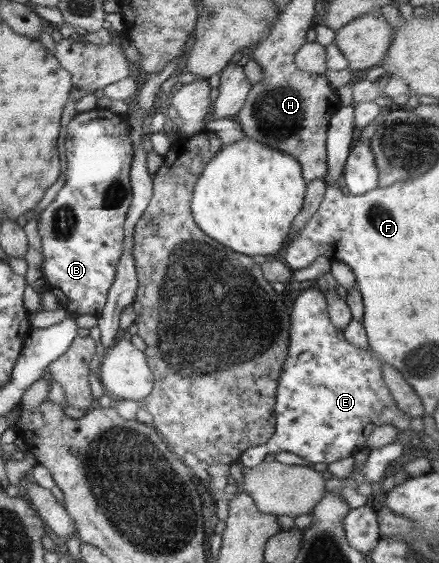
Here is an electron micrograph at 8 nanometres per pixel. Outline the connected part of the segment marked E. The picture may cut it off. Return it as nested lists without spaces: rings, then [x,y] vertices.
[[[304,290],[300,295],[298,295],[295,303],[292,307],[292,312],[290,313],[290,331],[289,331],[289,344],[288,344],[288,353],[286,361],[284,362],[280,377],[279,384],[277,387],[276,397],[275,397],[275,430],[274,435],[270,437],[268,443],[264,443],[263,445],[257,447],[250,447],[250,449],[246,449],[240,459],[238,459],[238,463],[244,465],[245,467],[252,468],[258,466],[260,463],[264,462],[264,458],[268,454],[277,454],[278,452],[288,452],[293,453],[294,455],[298,455],[306,461],[306,463],[325,463],[330,464],[336,461],[340,461],[340,459],[348,458],[356,453],[358,450],[365,448],[364,443],[366,438],[383,423],[391,423],[391,425],[395,425],[396,429],[399,431],[400,435],[410,432],[410,419],[407,413],[404,413],[393,400],[389,389],[386,387],[385,381],[382,377],[381,367],[382,360],[371,350],[363,350],[357,348],[354,344],[351,344],[344,336],[343,330],[338,329],[332,321],[330,321],[329,313],[327,310],[327,301],[325,300],[325,294],[320,292],[319,290]]]

